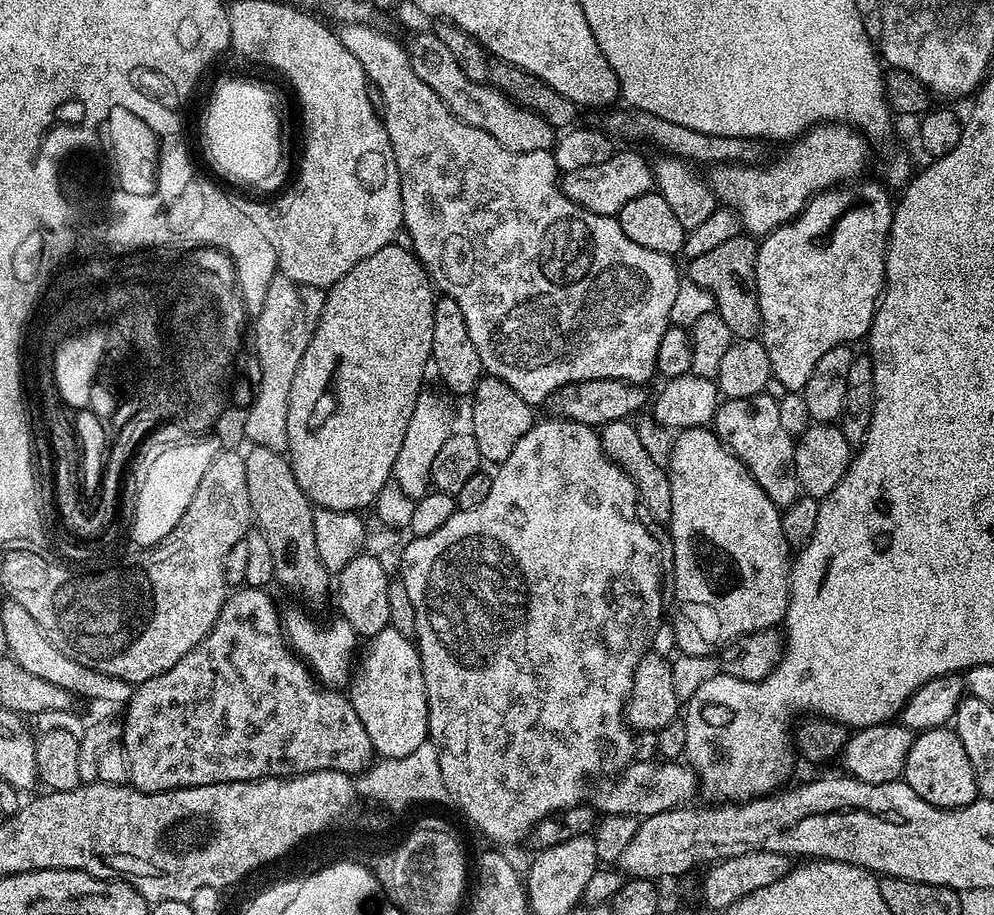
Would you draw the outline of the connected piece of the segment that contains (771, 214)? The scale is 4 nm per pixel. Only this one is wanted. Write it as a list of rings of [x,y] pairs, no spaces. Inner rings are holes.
[[[843,122],[817,124],[803,135],[795,137],[784,152],[769,168],[755,164],[717,164],[711,169],[710,183],[712,192],[721,205],[732,209],[740,218],[745,233],[756,238],[763,238],[776,228],[788,224],[808,205],[812,197],[828,188],[837,187],[845,182],[852,182],[861,175],[860,167],[864,164],[864,144],[861,133],[851,129]]]

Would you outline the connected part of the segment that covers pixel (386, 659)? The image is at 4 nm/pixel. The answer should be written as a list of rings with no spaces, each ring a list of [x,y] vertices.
[[[391,626],[383,628],[365,644],[368,645],[365,648],[363,645],[346,695],[352,701],[354,714],[362,718],[366,734],[370,734],[373,753],[386,760],[406,758],[406,754],[418,750],[429,739],[426,678],[422,674],[420,649]]]

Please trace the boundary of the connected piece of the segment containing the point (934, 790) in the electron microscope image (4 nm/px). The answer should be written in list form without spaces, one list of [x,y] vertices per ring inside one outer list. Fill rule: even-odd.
[[[948,726],[931,728],[913,739],[910,754],[906,754],[902,779],[918,798],[930,802],[935,808],[961,808],[978,796],[974,766],[970,766],[970,758],[958,734]]]

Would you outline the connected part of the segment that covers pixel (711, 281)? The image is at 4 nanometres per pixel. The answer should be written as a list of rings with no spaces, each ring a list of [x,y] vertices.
[[[741,234],[721,242],[715,250],[688,260],[686,264],[687,279],[702,286],[702,290],[710,290],[716,303],[717,314],[722,318],[722,322],[726,322],[726,326],[730,326],[732,335],[737,340],[755,340],[762,332],[756,281],[757,247],[757,241],[751,235]]]

